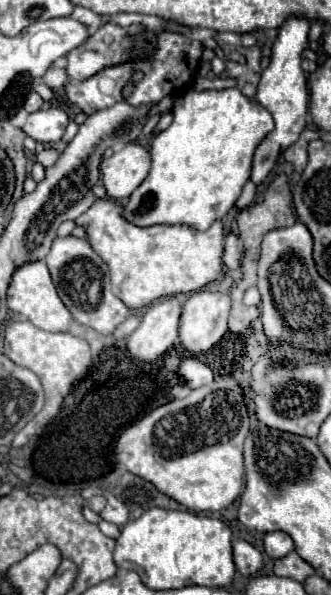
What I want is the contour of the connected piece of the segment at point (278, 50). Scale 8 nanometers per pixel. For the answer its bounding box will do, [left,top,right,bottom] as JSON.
[252,16,310,184]

